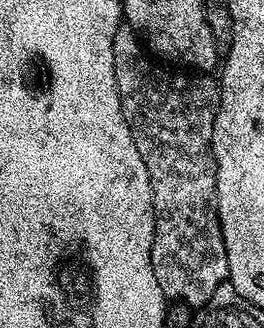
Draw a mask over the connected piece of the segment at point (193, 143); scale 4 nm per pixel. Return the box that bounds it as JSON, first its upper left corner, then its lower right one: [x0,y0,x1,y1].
[113,27,227,307]

